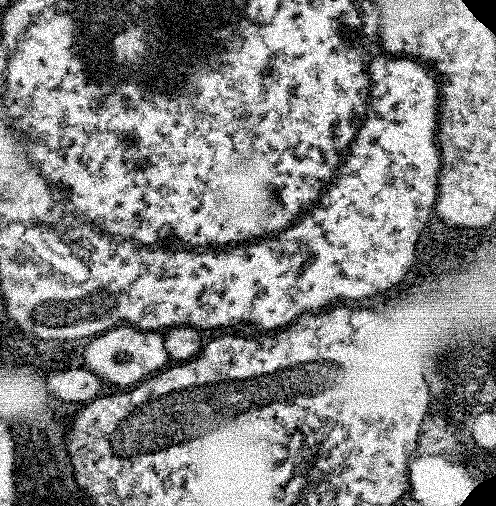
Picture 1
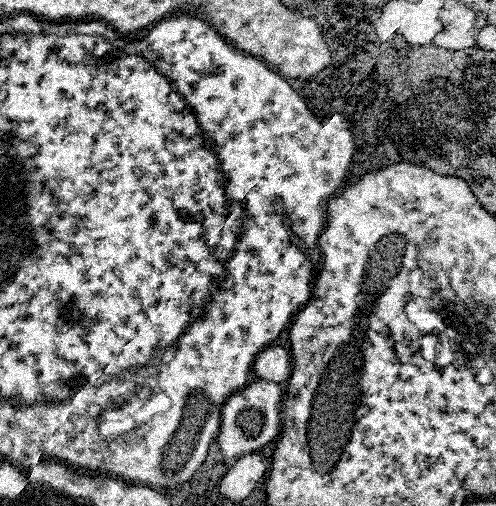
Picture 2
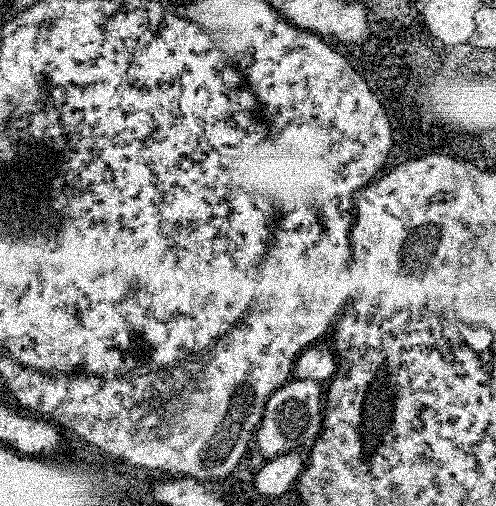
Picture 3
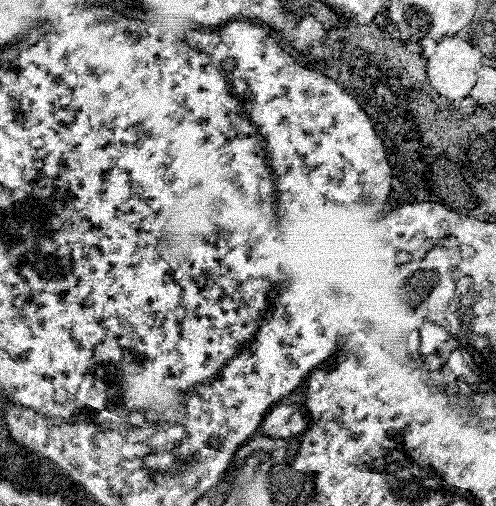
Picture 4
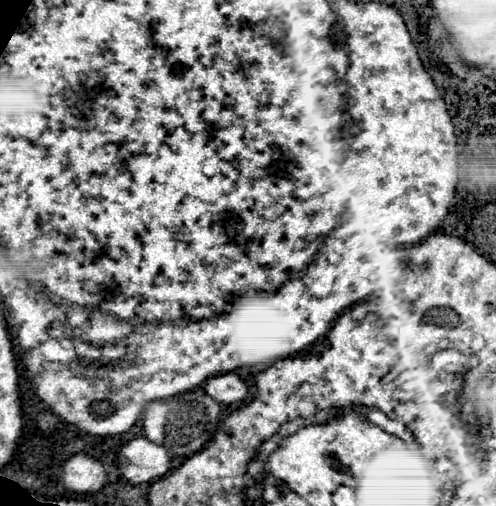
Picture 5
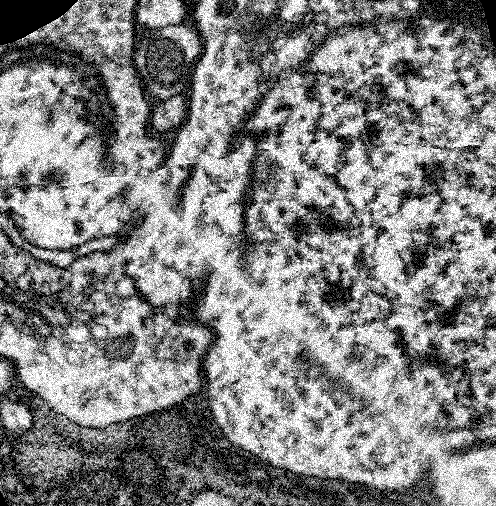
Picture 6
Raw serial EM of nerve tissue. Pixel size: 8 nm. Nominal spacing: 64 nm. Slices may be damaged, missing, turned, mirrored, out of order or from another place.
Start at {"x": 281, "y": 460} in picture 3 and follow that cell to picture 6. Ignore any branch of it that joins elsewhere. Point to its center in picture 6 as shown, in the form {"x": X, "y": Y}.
{"x": 160, "y": 3}

